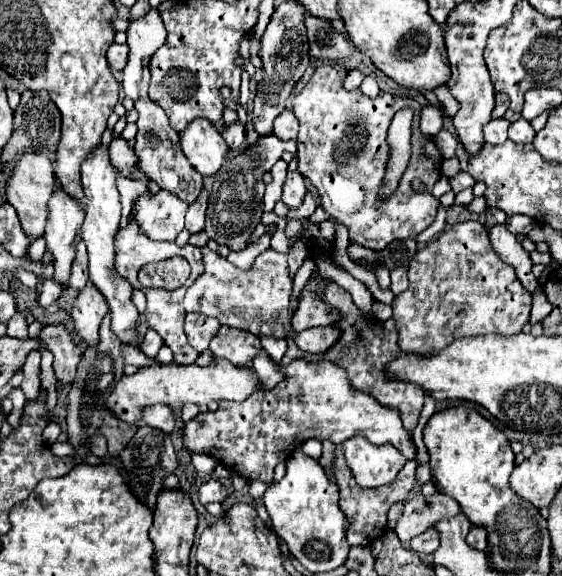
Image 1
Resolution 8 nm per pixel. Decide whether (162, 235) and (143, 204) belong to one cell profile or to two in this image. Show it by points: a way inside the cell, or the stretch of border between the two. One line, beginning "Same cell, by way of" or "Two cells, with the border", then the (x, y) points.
Same cell, by way of (153, 227)

